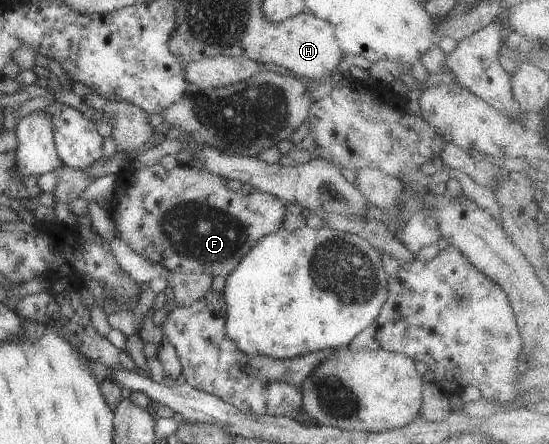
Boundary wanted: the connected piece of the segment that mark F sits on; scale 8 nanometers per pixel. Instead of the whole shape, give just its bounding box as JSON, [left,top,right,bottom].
[109,163,287,278]

